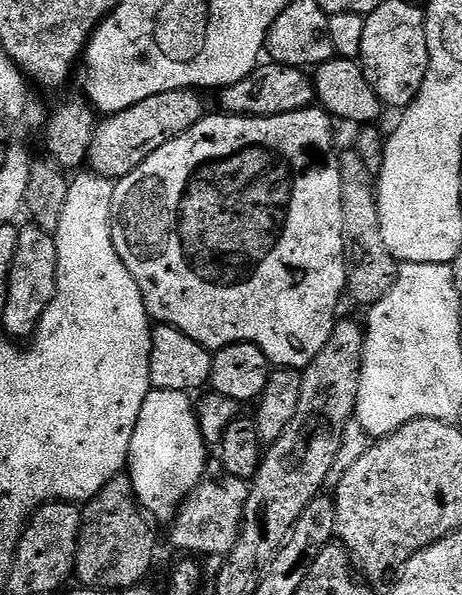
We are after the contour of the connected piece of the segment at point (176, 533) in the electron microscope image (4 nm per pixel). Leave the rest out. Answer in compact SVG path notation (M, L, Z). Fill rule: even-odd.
M224 474L222 478L216 483L210 481L198 483L179 504L179 510L169 523L171 543L177 550L187 551L183 553L190 553L195 557L200 557L199 555L226 557L237 543L251 484L246 479L238 479L228 474Z

